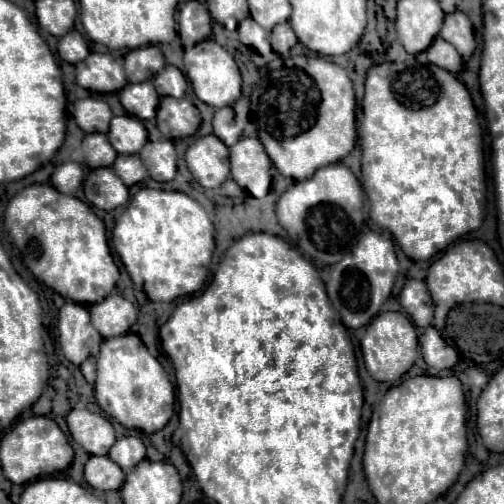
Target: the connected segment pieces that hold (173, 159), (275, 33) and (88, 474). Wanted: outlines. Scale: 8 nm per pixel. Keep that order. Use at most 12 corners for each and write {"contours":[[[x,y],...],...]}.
{"contours":[[[171,140],[147,142],[139,152],[149,176],[171,182],[177,154]],[[287,22],[271,30],[271,46],[275,52],[287,54],[297,36]],[[91,456],[85,480],[95,490],[119,490],[125,472],[109,456]]]}

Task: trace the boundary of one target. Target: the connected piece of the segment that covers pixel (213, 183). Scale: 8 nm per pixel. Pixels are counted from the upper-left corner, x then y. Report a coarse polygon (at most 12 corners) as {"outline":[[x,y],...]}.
{"outline":[[213,134],[185,162],[203,188],[229,178],[229,148]]}

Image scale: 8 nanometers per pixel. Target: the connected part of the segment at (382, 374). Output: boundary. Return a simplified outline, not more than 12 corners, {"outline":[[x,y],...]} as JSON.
{"outline":[[383,312],[361,340],[367,372],[399,380],[418,337],[401,312]]}

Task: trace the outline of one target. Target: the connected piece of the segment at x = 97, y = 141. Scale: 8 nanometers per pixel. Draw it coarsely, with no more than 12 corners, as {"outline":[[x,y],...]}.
{"outline":[[105,134],[83,138],[83,156],[89,168],[113,166],[117,152]]}

